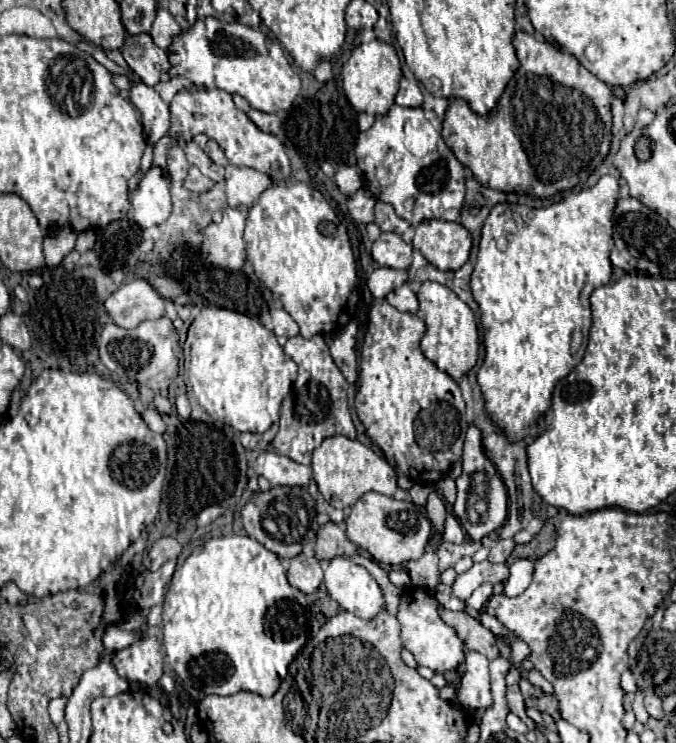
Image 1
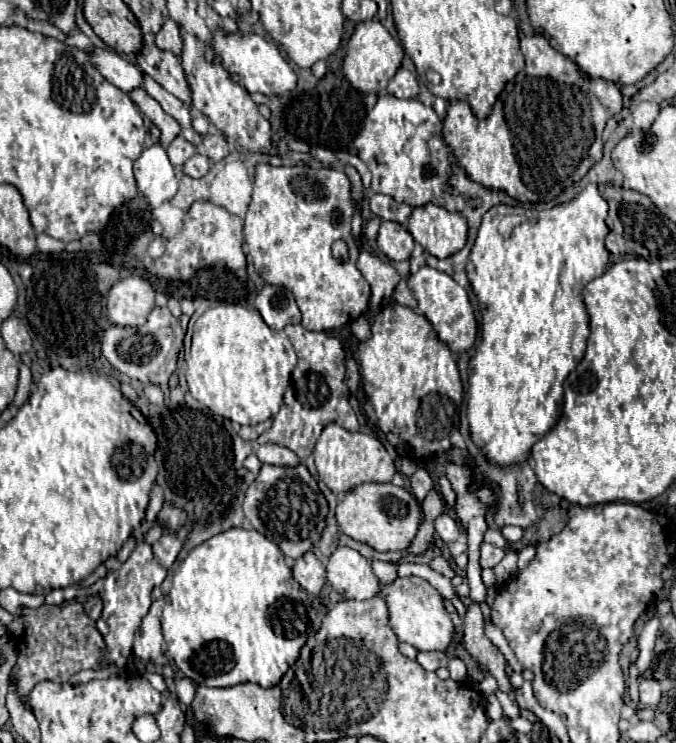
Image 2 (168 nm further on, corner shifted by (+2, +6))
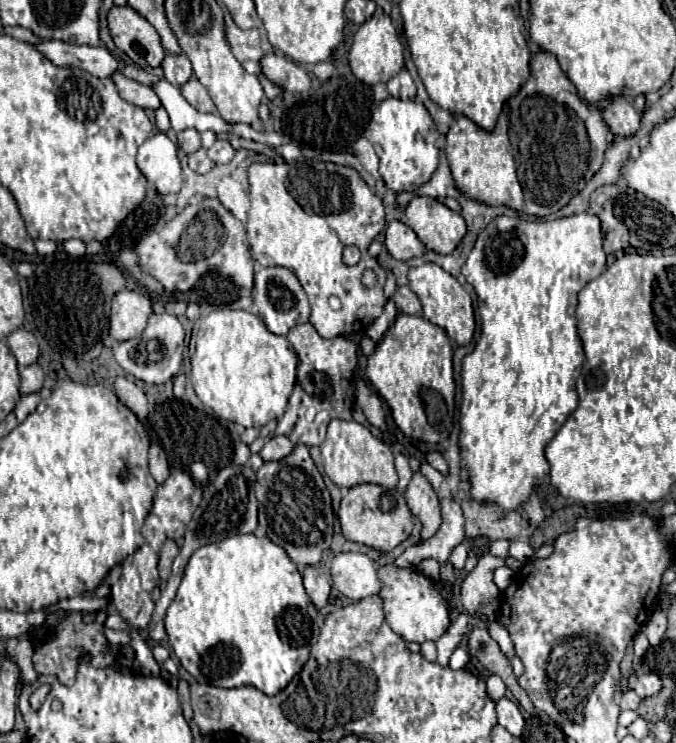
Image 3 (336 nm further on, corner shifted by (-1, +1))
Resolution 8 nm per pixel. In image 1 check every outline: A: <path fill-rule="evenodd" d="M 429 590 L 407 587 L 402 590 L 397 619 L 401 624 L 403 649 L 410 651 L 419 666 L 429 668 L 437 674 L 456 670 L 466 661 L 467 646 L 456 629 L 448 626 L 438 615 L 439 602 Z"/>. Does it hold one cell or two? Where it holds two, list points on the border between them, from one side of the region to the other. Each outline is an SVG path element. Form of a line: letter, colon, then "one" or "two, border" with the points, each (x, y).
A: one

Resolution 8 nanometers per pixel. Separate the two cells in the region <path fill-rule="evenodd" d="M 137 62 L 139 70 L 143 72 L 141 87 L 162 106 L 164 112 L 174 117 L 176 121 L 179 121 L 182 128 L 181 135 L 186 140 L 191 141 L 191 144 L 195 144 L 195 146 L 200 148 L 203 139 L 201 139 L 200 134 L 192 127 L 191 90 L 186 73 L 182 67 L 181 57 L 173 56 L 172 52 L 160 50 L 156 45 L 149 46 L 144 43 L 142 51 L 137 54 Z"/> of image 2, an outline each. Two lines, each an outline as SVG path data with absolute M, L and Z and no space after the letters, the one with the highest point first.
M144 43L142 51L137 54L137 62L141 72L150 75L184 104L191 105L191 90L181 57L160 50L156 45L149 46Z
M146 73L142 74L141 87L162 106L164 112L174 117L176 121L179 121L180 127L182 128L181 135L186 140L191 141L191 144L195 144L195 146L200 148L203 139L201 139L200 134L192 127L193 110L191 107L181 102L181 100L178 100L171 92L167 92L164 87L160 86L158 82L155 82Z

